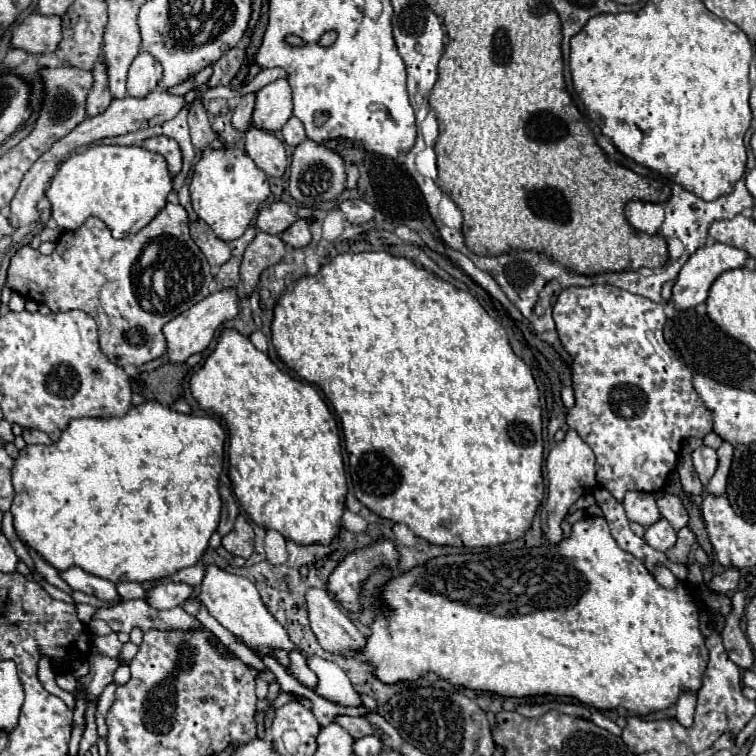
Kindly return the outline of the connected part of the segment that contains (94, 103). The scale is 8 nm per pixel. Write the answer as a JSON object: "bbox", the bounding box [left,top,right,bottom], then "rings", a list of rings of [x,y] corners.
{"bbox":[86,61,112,117],"rings":[[[98,61],[94,67],[94,85],[86,99],[86,115],[94,117],[94,115],[104,113],[104,109],[110,105],[110,101],[112,101],[112,93],[108,91],[106,67],[102,61]]]}

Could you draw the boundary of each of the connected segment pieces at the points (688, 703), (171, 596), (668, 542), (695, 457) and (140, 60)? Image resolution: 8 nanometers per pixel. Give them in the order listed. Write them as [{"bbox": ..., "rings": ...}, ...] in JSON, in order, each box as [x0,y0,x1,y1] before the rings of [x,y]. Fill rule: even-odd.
[{"bbox":[676,693,696,728],"rings":[[[682,693],[682,697],[676,703],[676,719],[678,719],[678,723],[686,728],[692,726],[694,707],[696,707],[694,693]]]},{"bbox":[146,583,194,609],"rings":[[[158,583],[150,591],[146,591],[146,601],[156,609],[174,609],[182,605],[192,595],[192,591],[194,587],[186,583]]]},{"bbox":[644,519,676,551],"rings":[[[660,519],[646,529],[644,541],[658,551],[668,551],[676,543],[676,531],[672,529],[672,525],[666,519]]]},{"bbox":[692,445,718,485],"rings":[[[702,445],[702,447],[694,449],[694,453],[692,453],[692,461],[694,461],[694,469],[696,469],[696,473],[698,473],[700,481],[702,481],[702,485],[706,485],[706,483],[712,479],[716,467],[718,467],[716,451],[714,451],[712,447]]]},{"bbox":[128,51,162,97],"rings":[[[140,51],[128,71],[128,95],[144,97],[158,87],[162,77],[162,65],[150,55]]]}]

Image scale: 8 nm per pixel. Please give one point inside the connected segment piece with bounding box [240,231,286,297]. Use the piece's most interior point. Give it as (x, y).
(266, 250)

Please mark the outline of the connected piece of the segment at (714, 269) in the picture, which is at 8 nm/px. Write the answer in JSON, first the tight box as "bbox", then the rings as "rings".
{"bbox":[672,243,750,309],"rings":[[[714,243],[714,245],[704,245],[700,247],[694,255],[690,255],[690,259],[684,263],[684,267],[680,269],[680,275],[674,283],[674,289],[672,289],[672,301],[678,309],[690,309],[690,307],[696,307],[700,303],[704,303],[708,299],[708,291],[712,287],[712,283],[716,281],[716,277],[724,271],[730,271],[730,269],[738,269],[738,267],[744,267],[746,259],[750,255],[744,253],[744,249],[736,249],[732,245],[724,245],[724,243]]]}

